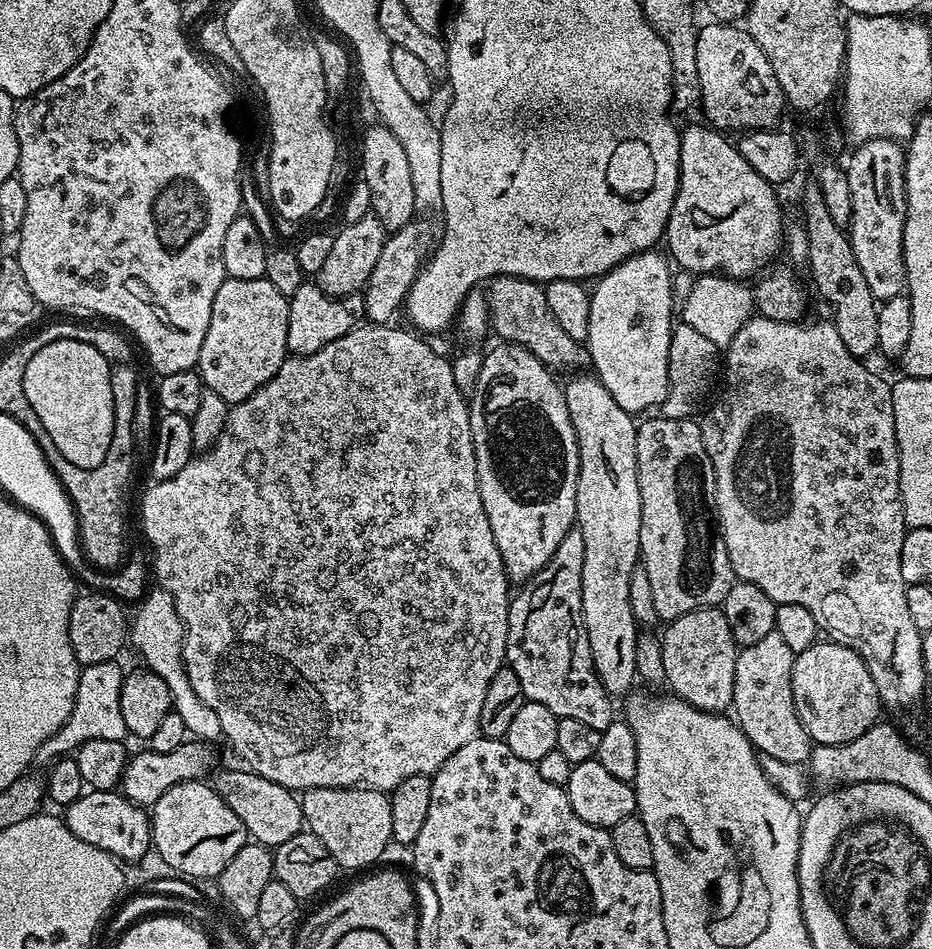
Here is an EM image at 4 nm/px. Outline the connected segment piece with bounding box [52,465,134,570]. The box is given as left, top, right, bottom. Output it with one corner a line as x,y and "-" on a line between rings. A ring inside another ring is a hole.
53,468
66,495
76,511
79,524
79,539
85,557
89,561
100,560
97,569
112,570
121,563
124,548
124,487
133,479
134,472
128,468
-
121,555
121,556
120,556

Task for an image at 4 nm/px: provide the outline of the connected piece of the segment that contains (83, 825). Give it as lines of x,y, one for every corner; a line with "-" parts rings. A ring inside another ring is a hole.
89,791
66,805
62,812
64,824
82,842
90,842
98,850
106,850
120,862
135,862
152,848
152,821
139,804
131,804
119,791

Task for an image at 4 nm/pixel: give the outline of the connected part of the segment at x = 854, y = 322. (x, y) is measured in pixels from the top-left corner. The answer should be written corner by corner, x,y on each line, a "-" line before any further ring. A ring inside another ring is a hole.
815,182
809,183
809,188
804,192
802,223
808,243
806,269
812,275
812,284
816,287
817,294
828,303
828,308
832,311
830,319
838,330
838,338
842,338
846,350
850,350
852,356
868,358
871,352
877,351
878,302
870,294
870,286
866,286
862,270
858,270
858,262
854,258
847,231
838,227
830,218
826,211
826,201
822,198
822,190

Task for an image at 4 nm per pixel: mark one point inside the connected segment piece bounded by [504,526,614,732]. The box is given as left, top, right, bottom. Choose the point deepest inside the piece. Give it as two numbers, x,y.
547,646

